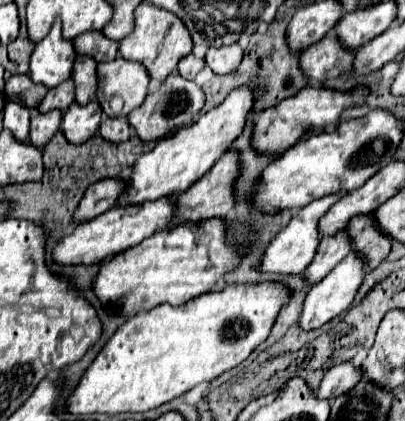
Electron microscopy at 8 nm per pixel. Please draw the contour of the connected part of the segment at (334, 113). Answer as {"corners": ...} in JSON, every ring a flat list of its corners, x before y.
{"corners":[[306,85,304,89,300,89,300,93,284,99,276,107,262,111,256,117,252,143,258,151,284,153,302,137,302,133,306,133,310,129,324,129,330,125,338,125,342,113,346,113,348,109,352,109,356,105,362,105,368,99,368,95,370,95,370,89,362,87,362,85,356,85,350,91,336,91,336,89,326,89,326,87,318,89,318,87]]}

